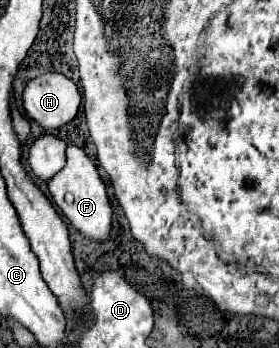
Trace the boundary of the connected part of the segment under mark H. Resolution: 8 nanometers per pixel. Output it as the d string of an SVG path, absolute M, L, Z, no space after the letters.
M47 72L31 80L23 92L27 116L45 130L57 130L71 122L81 104L81 94L73 80L59 72Z

